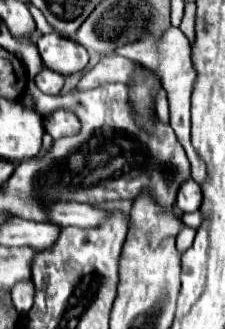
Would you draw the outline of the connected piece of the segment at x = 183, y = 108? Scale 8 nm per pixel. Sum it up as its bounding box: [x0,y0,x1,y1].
[118,27,206,185]

